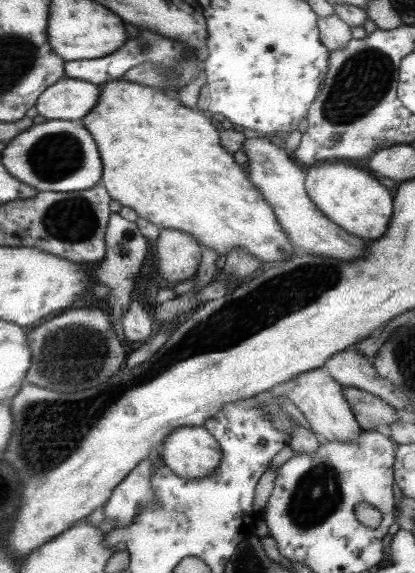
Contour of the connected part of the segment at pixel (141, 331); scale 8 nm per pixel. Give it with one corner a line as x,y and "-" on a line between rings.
132,299
128,310
121,319
122,331
126,340
151,341
154,319
150,317
148,308
142,299

